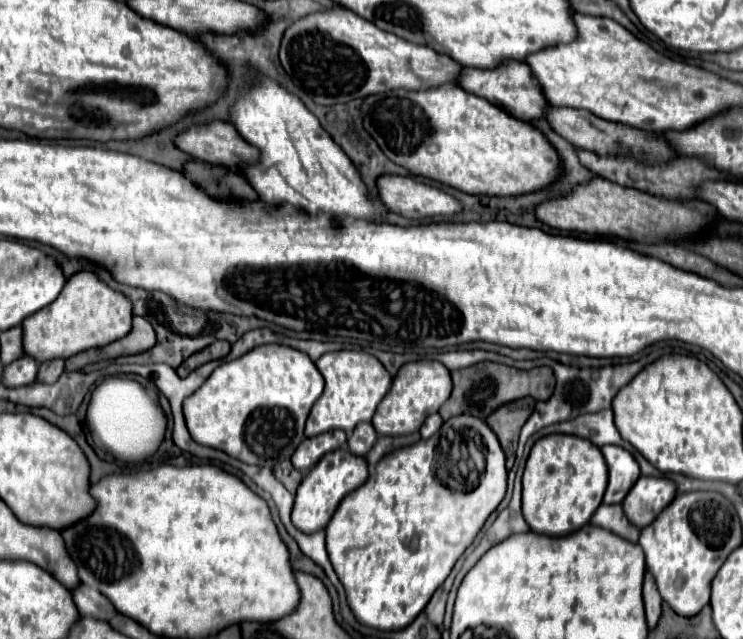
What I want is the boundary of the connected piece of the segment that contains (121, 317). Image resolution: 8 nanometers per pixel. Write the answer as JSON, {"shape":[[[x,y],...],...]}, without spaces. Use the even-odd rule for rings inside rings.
{"shape":[[[78,271],[66,279],[66,285],[56,301],[52,301],[46,309],[26,317],[22,323],[22,347],[24,353],[38,363],[68,359],[80,351],[104,347],[126,337],[126,333],[130,333],[130,325],[130,301],[126,301],[122,293],[104,285],[92,271]]]}

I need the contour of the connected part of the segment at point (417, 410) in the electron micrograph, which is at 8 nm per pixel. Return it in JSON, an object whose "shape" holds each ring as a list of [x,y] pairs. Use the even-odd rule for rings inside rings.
{"shape":[[[440,361],[404,363],[396,373],[390,391],[378,405],[372,425],[374,425],[376,433],[380,433],[380,435],[396,437],[396,435],[414,433],[420,429],[420,425],[424,423],[424,419],[430,413],[438,413],[440,405],[450,397],[450,393],[452,393],[450,371]]]}

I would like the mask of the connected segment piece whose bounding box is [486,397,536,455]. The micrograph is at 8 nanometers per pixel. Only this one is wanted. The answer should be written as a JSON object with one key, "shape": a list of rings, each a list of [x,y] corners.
{"shape":[[[532,397],[518,399],[518,401],[512,401],[512,403],[498,407],[486,419],[490,429],[494,429],[494,433],[498,435],[500,445],[506,451],[506,455],[512,455],[516,451],[520,429],[526,423],[526,419],[530,417],[530,413],[534,411],[534,405],[536,405],[536,401]]]}

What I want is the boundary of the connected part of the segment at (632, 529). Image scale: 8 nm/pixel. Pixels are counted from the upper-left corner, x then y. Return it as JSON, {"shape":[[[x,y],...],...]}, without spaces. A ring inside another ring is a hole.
{"shape":[[[602,503],[596,509],[590,523],[598,525],[598,527],[604,527],[604,529],[608,529],[608,531],[612,531],[612,533],[616,533],[616,535],[620,535],[620,537],[624,537],[624,539],[628,539],[632,543],[636,543],[638,537],[640,537],[640,529],[626,519],[626,515],[622,511],[622,505],[606,505],[606,503]]]}

